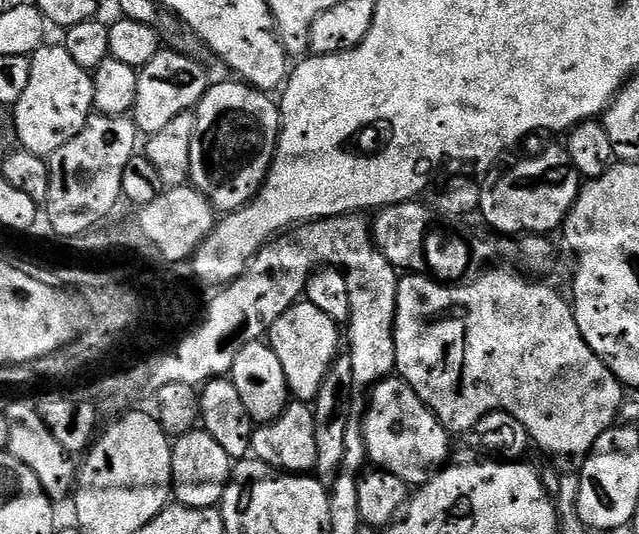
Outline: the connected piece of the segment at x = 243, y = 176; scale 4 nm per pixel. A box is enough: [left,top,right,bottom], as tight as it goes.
[189,80,281,212]

